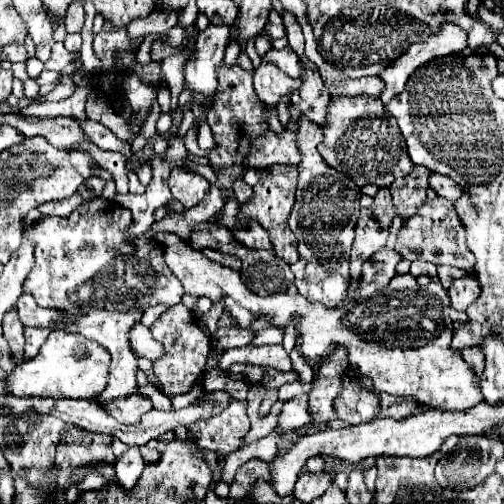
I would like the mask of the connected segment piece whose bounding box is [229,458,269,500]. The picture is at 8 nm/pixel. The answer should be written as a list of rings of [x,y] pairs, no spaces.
[[[253,458],[237,470],[237,476],[231,484],[229,498],[241,498],[241,500],[247,498],[257,482],[269,482],[269,466],[267,462]]]

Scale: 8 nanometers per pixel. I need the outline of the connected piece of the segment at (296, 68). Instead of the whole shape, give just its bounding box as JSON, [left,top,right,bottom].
[263,46,301,78]

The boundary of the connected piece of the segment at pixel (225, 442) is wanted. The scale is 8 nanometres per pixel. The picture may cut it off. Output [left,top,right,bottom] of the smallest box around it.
[187,400,249,456]

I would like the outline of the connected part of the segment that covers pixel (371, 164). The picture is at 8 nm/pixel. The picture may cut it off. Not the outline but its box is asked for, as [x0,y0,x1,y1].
[319,94,413,188]

